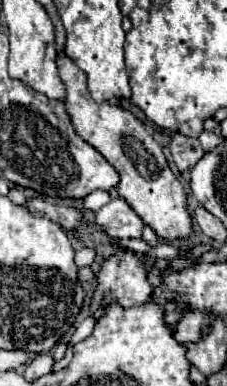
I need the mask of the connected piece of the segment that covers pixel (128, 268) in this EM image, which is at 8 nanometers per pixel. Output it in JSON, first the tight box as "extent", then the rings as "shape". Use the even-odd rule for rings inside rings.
{"extent":[89,248,153,320],"shape":[[[119,248],[115,254],[111,256],[105,256],[101,266],[99,266],[99,272],[97,272],[97,286],[95,286],[95,292],[93,292],[93,298],[91,298],[91,304],[89,304],[89,312],[95,320],[103,318],[107,314],[107,308],[115,302],[123,304],[123,308],[135,308],[135,306],[141,306],[145,304],[153,294],[153,284],[147,276],[147,262],[143,260],[143,254],[135,254],[131,250],[125,250],[125,248]],[[111,292],[111,300],[109,304],[103,304],[105,300],[105,294]]]}

